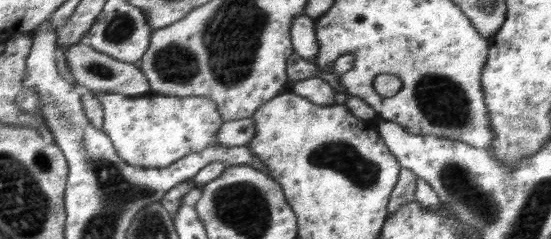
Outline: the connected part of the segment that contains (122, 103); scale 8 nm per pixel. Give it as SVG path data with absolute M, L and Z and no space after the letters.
M104 91L90 92L102 104L103 131L111 137L119 156L134 166L167 167L186 155L200 152L212 146L220 126L227 122L211 97L151 93L133 97Z

